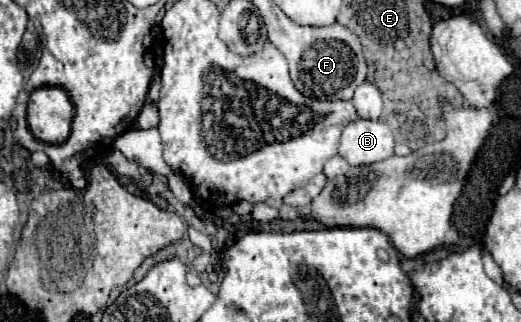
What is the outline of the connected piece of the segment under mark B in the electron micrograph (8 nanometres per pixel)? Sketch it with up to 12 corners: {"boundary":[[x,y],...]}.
{"boundary":[[379,120],[341,132],[339,156],[351,166],[393,156],[393,132]]}

